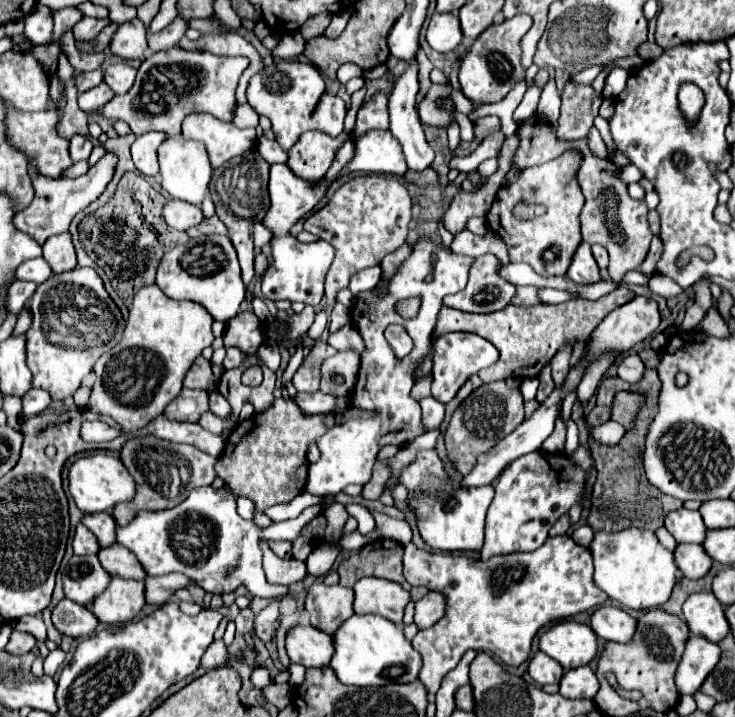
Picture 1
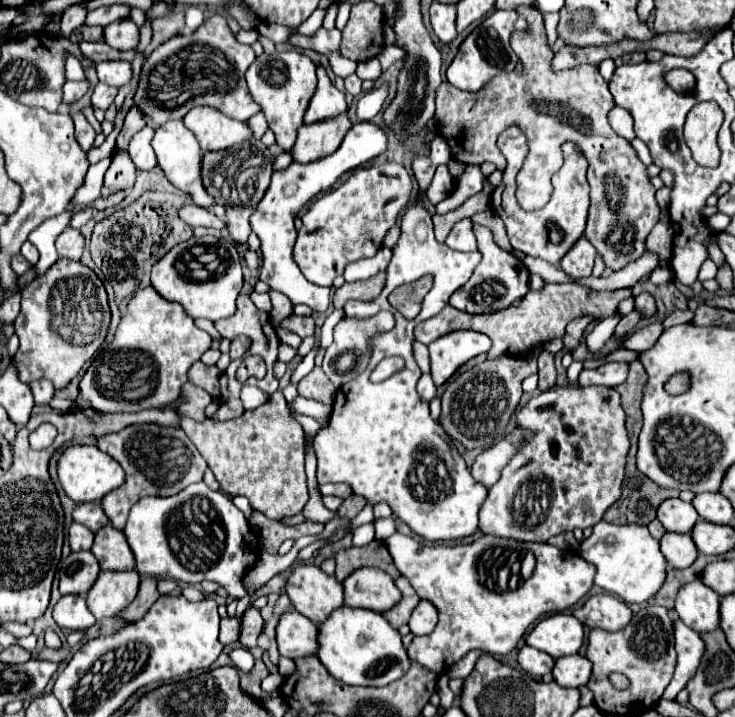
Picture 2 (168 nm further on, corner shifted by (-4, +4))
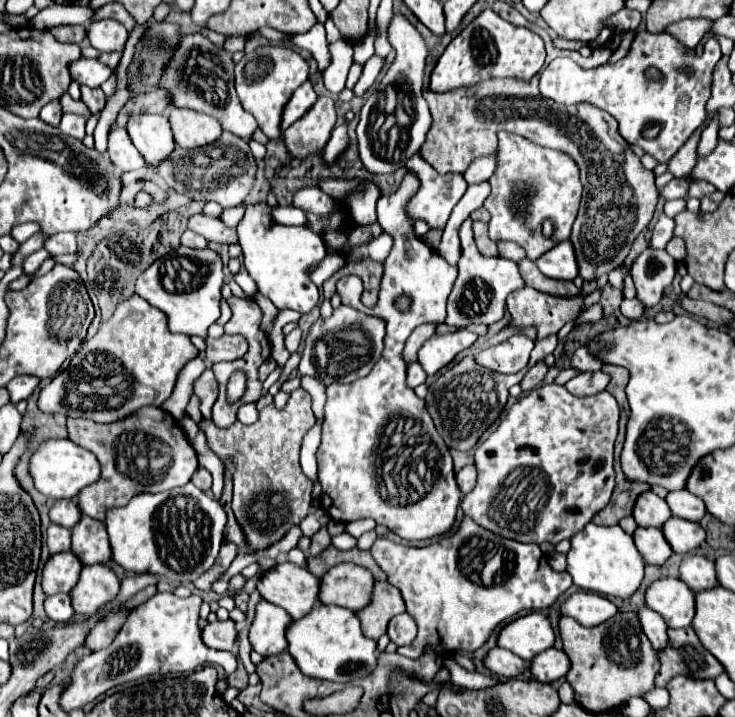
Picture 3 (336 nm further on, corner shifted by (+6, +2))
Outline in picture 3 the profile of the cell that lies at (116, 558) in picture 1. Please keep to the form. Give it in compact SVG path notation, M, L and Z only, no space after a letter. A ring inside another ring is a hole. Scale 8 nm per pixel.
M82 516L72 532L72 552L82 564L106 564L110 562L110 542L106 526L100 520Z

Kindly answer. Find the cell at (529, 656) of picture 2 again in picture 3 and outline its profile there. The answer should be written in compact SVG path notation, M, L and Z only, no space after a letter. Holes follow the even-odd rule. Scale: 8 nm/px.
M492 648L486 656L484 656L484 666L492 672L492 674L498 674L498 676L504 676L504 678L514 678L514 676L520 676L522 670L524 670L524 660L518 658L516 654L504 650L504 648Z

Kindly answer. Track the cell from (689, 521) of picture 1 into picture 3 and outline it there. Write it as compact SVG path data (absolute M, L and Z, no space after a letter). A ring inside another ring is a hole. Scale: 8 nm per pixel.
M644 492L640 498L636 498L636 506L632 508L632 516L638 526L656 526L660 528L670 516L670 508L664 498L658 498L654 492Z

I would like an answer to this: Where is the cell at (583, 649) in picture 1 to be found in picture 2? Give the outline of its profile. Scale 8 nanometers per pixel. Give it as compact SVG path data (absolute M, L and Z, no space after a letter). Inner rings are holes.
M550 614L534 626L526 644L550 654L552 658L578 654L584 644L584 624L572 614Z

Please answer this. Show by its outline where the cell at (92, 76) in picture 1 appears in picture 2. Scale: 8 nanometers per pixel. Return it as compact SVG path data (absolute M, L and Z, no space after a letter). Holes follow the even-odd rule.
M82 80L82 82L66 82L64 84L64 104L70 104L78 98L82 98L90 88L90 80Z

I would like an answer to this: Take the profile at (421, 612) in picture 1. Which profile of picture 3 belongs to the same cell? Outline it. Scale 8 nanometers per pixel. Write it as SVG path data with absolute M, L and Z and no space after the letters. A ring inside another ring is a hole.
M406 612L398 614L390 620L386 634L396 646L406 646L416 638L416 622Z

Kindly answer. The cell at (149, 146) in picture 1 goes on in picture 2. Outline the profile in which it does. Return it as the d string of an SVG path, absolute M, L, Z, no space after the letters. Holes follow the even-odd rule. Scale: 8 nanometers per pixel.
M146 126L130 140L128 154L138 170L152 170L158 164L154 150L152 150L152 144L150 144L152 138L154 138L154 128Z

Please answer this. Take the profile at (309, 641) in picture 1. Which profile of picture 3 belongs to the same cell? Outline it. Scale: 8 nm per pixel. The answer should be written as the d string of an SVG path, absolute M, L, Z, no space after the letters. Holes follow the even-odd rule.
M260 600L256 606L254 622L248 630L252 650L256 650L262 656L274 656L284 652L288 646L284 638L288 622L292 622L292 618L282 608Z

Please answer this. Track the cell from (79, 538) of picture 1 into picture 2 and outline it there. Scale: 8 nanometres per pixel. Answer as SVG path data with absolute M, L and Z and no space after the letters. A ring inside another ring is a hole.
M74 522L70 526L70 546L74 552L78 550L90 550L90 544L94 544L94 532L86 528L84 524Z

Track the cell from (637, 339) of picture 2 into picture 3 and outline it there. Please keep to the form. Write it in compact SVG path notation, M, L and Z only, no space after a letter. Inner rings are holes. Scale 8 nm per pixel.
M580 346L570 358L570 368L578 370L578 372L598 372L602 368L602 364L596 356L592 356L592 352L588 354L588 346Z

